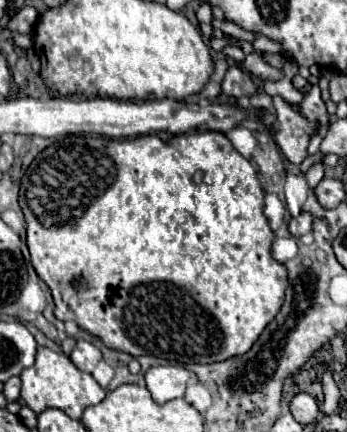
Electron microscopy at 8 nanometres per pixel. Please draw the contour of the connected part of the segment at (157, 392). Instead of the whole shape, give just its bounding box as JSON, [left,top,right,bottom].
[144,364,198,404]

